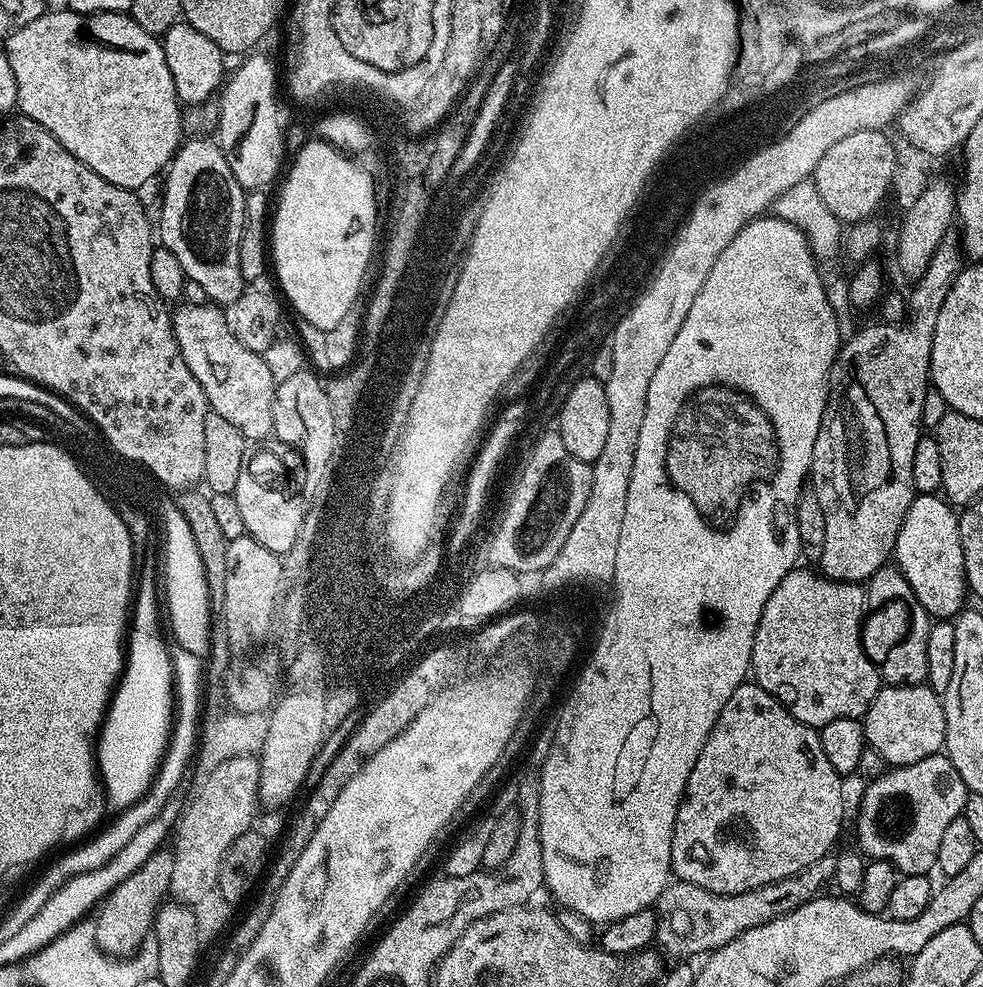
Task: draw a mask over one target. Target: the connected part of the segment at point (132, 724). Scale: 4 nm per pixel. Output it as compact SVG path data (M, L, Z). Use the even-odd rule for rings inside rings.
M138 575L138 594L140 594L140 604L138 604L138 616L136 616L136 622L134 626L122 626L122 632L120 632L120 660L118 666L115 667L116 676L113 676L112 684L109 687L109 694L104 700L105 709L99 715L97 720L97 733L94 734L94 747L91 755L91 768L92 777L96 783L96 793L100 797L100 804L102 804L102 818L107 821L109 818L115 817L117 814L124 811L125 808L129 808L135 800L141 800L144 797L145 792L148 791L152 780L156 777L156 770L160 766L161 760L164 759L164 749L168 746L170 739L170 733L172 731L172 725L174 723L174 677L172 674L172 658L170 655L170 648L164 645L164 640L160 637L162 634L162 624L152 624L152 606L158 602L158 584L148 584L148 580L144 580Z

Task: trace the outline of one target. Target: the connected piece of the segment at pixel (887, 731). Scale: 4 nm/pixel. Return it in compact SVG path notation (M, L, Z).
M898 684L881 687L862 717L867 747L882 754L885 765L901 768L922 758L937 755L946 738L946 714L943 699L923 684Z

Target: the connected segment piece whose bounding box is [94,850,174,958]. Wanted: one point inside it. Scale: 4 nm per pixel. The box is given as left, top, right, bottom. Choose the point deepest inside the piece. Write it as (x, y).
(127, 915)

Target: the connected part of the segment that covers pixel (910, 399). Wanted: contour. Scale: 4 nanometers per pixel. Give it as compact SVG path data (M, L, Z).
M948 231L942 238L940 248L930 258L925 272L918 279L916 289L912 296L907 297L908 315L906 319L898 324L885 324L875 322L869 328L862 327L843 341L841 350L832 363L832 369L828 375L828 405L822 418L822 426L818 430L818 442L814 442L814 458L812 459L812 470L810 473L810 488L816 493L818 503L822 505L822 515L826 517L826 542L822 542L822 558L818 562L818 568L823 575L830 580L838 580L841 584L860 584L866 582L877 572L879 568L885 567L893 559L896 550L896 539L898 530L902 530L906 510L910 510L912 501L918 493L914 486L914 446L918 446L922 435L922 398L930 391L930 358L932 357L932 343L934 342L934 326L938 322L938 313L942 310L942 302L946 302L946 294L950 294L950 286L954 286L954 278L958 278L962 267L962 245L960 237L955 231Z

